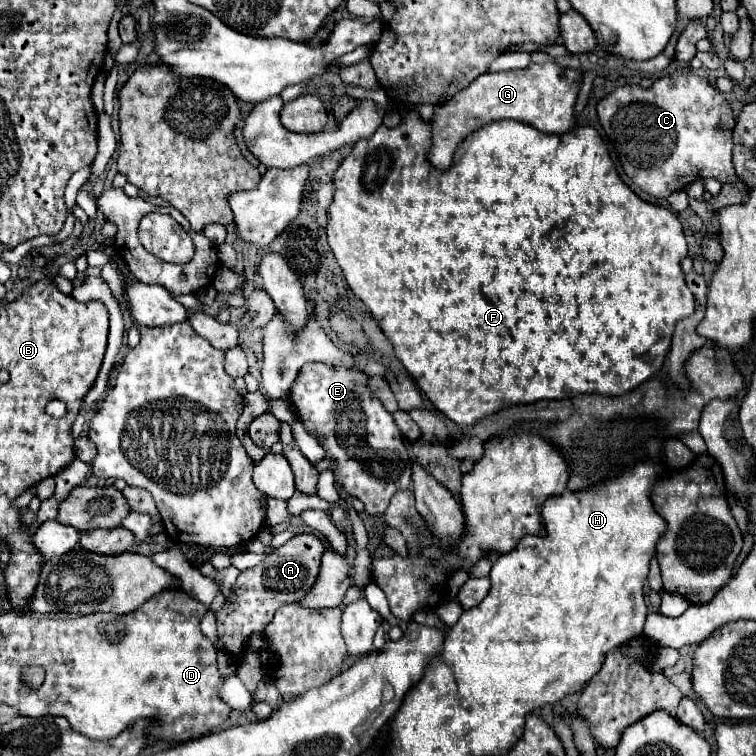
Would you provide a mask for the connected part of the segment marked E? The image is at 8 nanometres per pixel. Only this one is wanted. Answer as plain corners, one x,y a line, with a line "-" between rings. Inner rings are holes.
305,364
293,382
289,400
295,408
295,414
303,420
303,426
309,432
317,432
325,452
337,458
337,466
333,470
337,482
341,482
351,496
359,498
365,504
367,514
383,514
389,506
391,496
399,490
409,488
409,448
397,430
393,416
367,388
367,374
355,368
347,370
327,364

